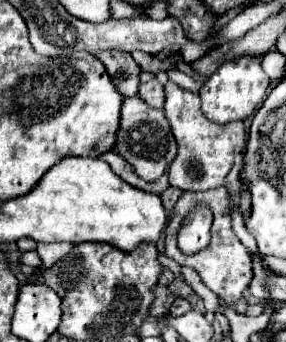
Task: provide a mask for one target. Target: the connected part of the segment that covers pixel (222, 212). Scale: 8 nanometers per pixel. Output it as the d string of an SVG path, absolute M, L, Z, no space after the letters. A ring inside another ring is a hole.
M216 187L210 191L198 191L198 193L188 193L184 191L180 195L180 199L176 201L170 219L166 223L165 233L165 254L174 259L178 265L188 265L192 267L204 281L204 285L216 293L226 305L234 305L238 303L238 299L244 295L244 291L250 287L252 281L252 255L246 251L246 247L240 243L240 239L236 237L234 229L232 229L232 213L230 213L230 193L226 187ZM194 203L206 203L212 213L214 213L214 223L212 223L212 241L206 249L198 251L196 255L184 255L178 245L176 245L176 227L180 227L180 221L184 219L184 215L190 211L190 207Z

